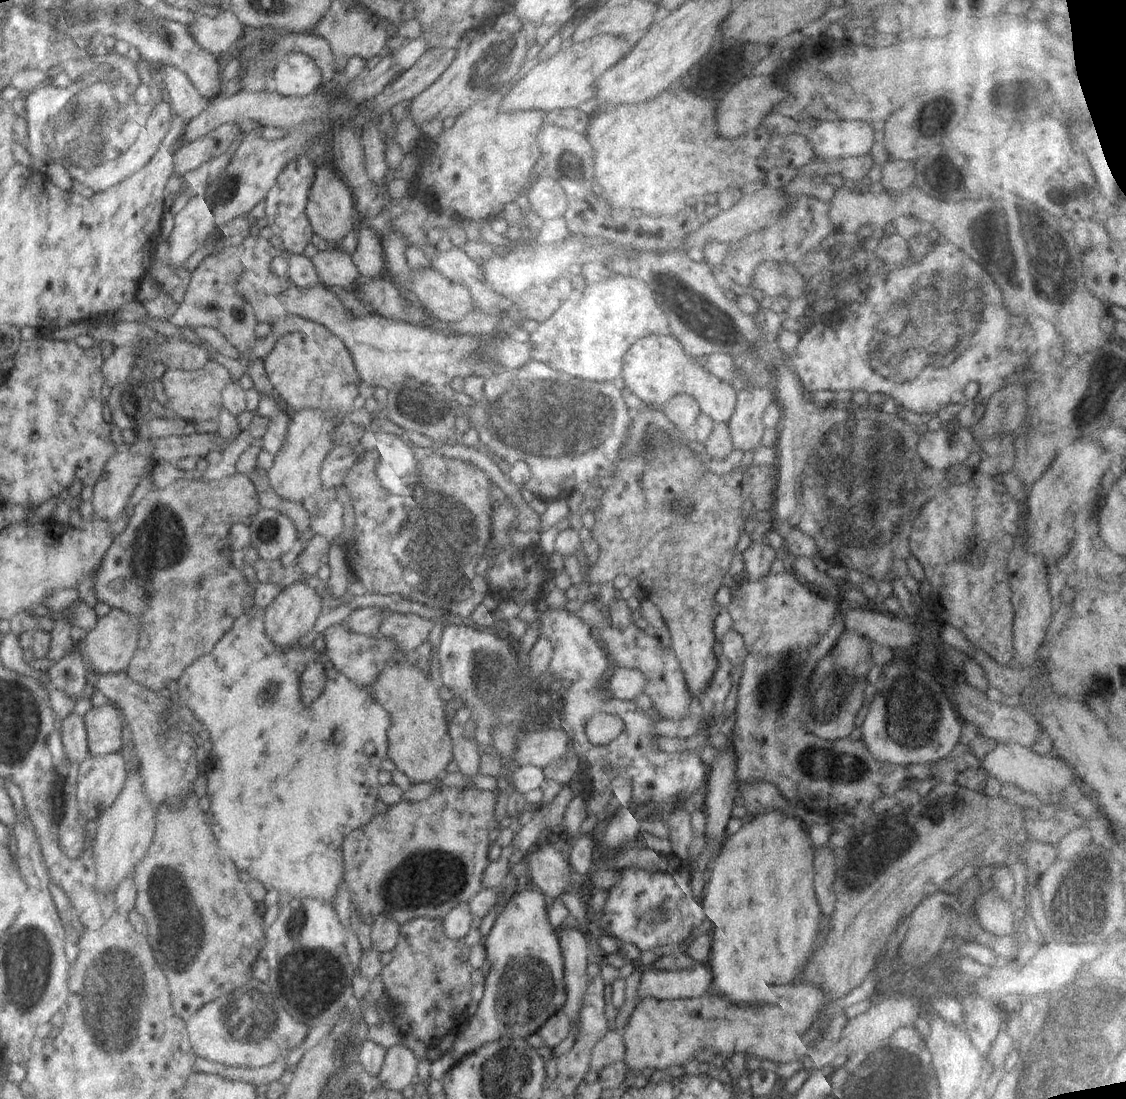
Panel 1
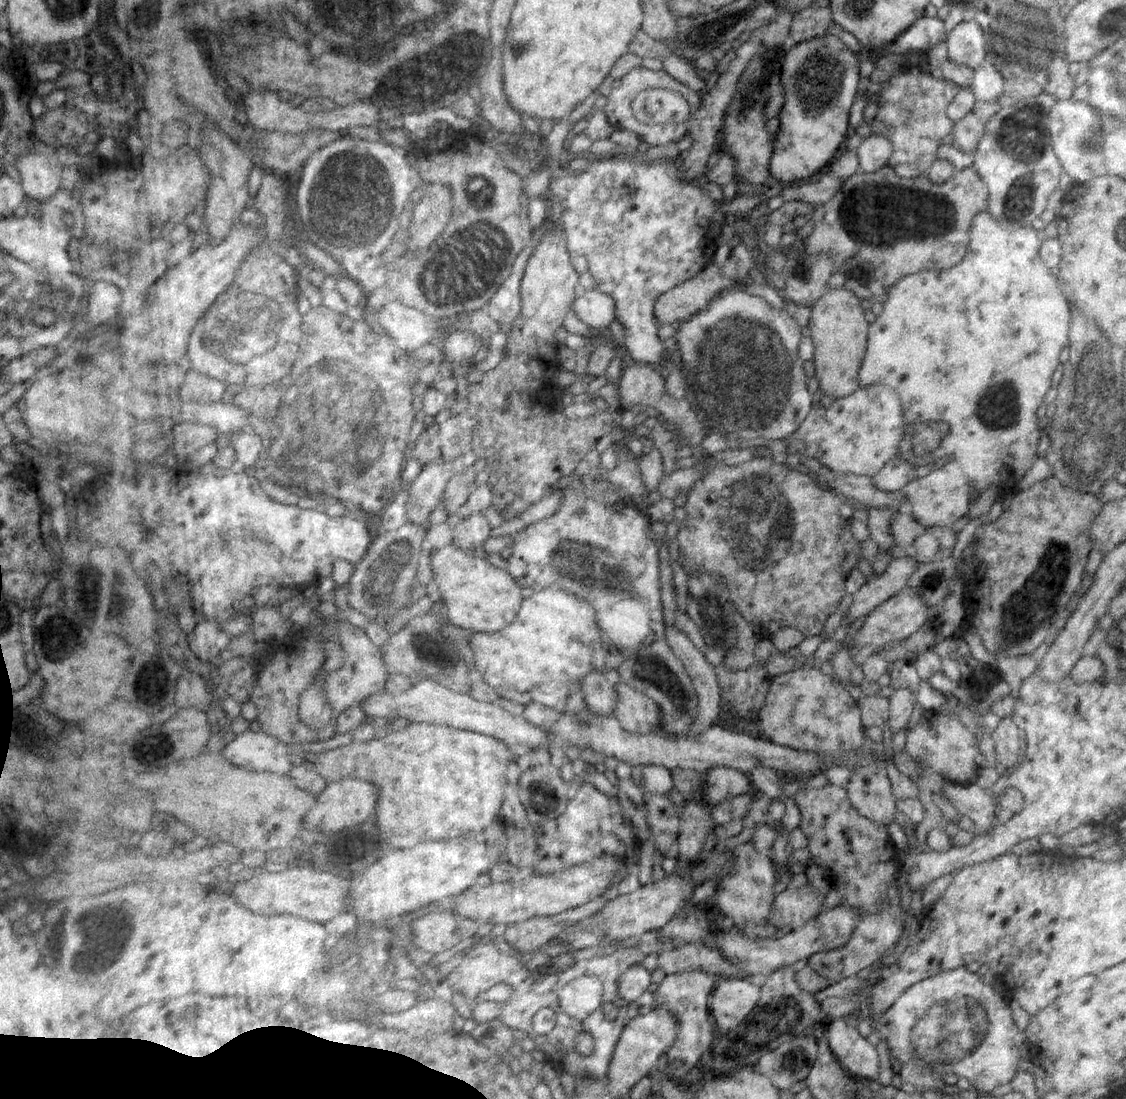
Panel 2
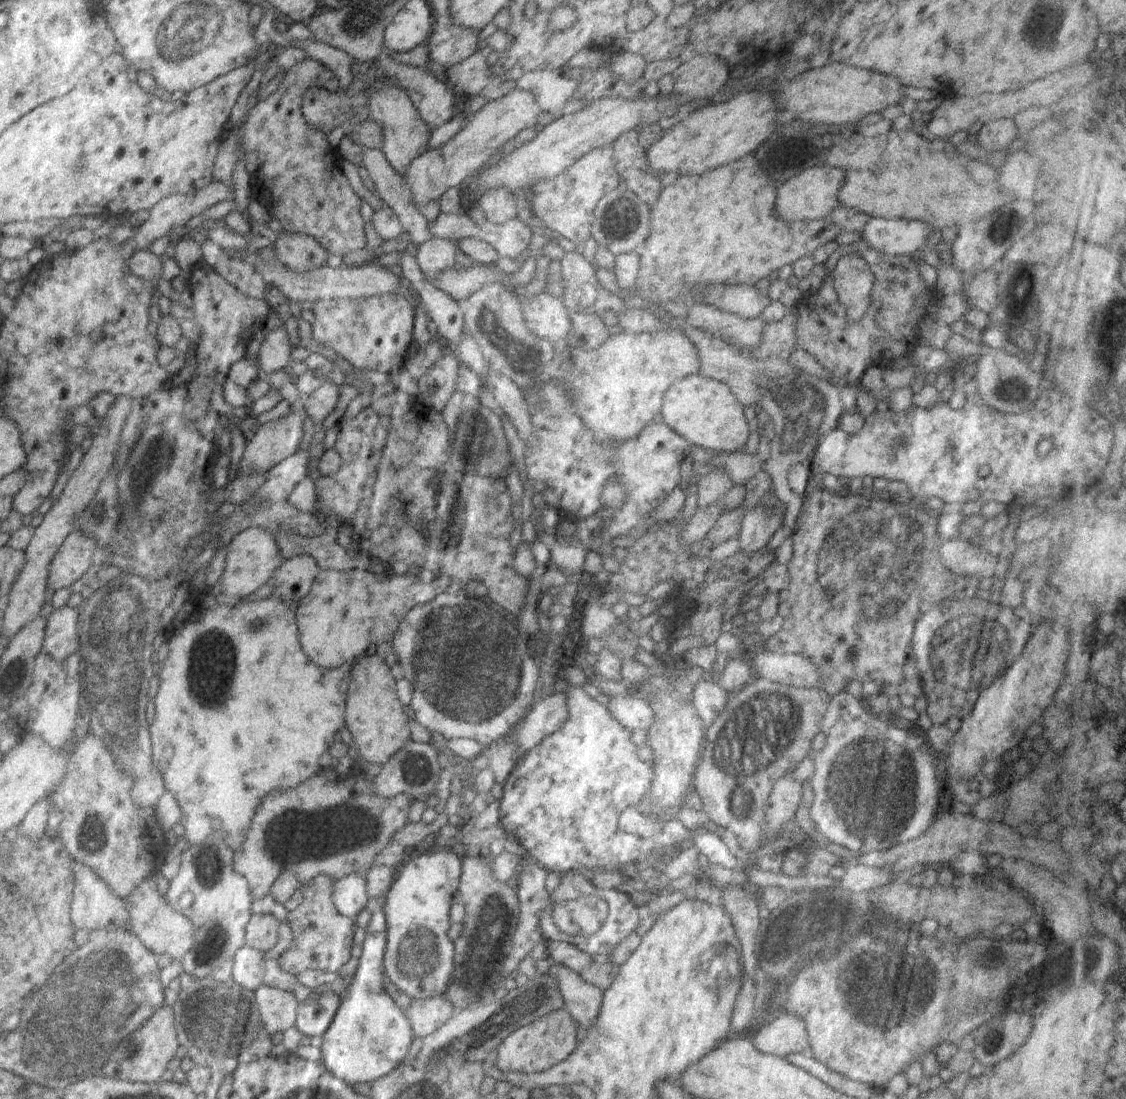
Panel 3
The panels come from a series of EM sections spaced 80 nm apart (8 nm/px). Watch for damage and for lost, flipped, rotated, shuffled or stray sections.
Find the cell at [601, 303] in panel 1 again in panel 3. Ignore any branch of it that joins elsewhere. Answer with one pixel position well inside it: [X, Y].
[619, 388]

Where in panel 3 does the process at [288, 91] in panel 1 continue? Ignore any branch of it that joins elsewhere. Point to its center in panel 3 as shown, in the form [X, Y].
[411, 27]

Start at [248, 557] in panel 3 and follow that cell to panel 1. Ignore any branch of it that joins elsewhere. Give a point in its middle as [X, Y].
[290, 618]

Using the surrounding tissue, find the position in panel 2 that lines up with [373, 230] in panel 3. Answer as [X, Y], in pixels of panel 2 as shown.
[790, 808]

